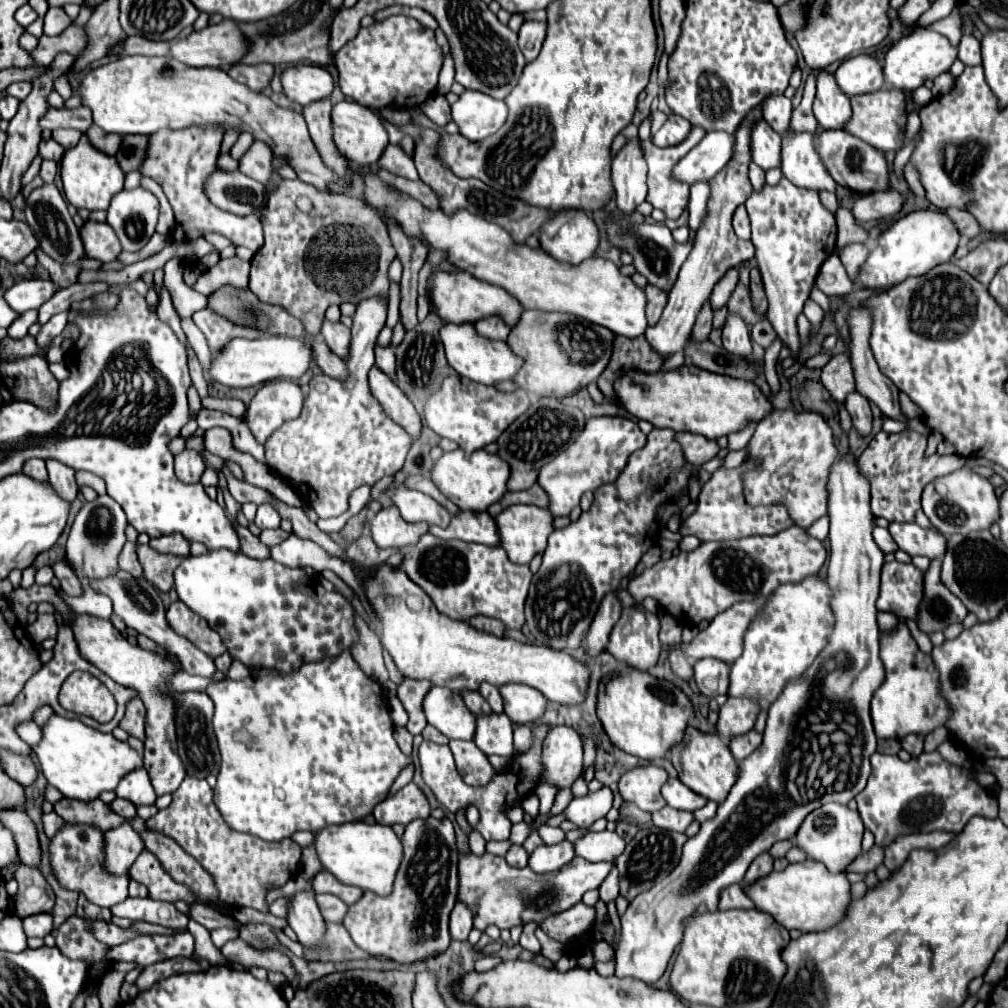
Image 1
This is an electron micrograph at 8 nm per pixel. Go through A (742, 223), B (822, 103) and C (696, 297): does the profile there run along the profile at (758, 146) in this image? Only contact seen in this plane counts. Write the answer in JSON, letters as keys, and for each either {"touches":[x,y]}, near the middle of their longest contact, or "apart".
{"A":"apart","B":"apart","C":{"touches":[750,143]}}

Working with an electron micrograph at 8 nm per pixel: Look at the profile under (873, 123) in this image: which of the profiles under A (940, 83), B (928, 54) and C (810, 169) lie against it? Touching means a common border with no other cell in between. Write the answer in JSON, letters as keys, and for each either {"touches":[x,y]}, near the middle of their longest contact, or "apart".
{"A":"apart","B":{"touches":[895,87]},"C":"apart"}

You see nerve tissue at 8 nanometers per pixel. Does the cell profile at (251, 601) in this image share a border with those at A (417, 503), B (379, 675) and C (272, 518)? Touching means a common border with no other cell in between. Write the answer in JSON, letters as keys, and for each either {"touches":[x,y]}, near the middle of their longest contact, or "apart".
{"A":"apart","B":{"touches":[357,631]},"C":"apart"}

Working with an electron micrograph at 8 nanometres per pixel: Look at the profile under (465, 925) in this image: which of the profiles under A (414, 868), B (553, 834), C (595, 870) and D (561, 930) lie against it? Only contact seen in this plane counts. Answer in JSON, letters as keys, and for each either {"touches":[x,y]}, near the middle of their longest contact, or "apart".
{"A":{"touches":[448,922]},"B":"apart","C":{"touches":[470,911]},"D":"apart"}

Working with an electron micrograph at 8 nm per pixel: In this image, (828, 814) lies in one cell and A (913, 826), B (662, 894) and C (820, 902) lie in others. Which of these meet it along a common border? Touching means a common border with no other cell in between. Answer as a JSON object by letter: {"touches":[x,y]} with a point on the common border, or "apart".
{"A":{"touches":[861,818]},"B":{"touches":[816,809]},"C":{"touches":[825,866]}}

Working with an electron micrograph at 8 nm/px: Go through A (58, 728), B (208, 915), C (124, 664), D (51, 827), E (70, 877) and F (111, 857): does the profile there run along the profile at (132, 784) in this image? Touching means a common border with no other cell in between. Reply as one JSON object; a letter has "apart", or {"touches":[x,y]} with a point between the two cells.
{"A":{"touches":[125,775]},"B":"apart","C":{"touches":[150,781]},"D":"apart","E":"apart","F":"apart"}

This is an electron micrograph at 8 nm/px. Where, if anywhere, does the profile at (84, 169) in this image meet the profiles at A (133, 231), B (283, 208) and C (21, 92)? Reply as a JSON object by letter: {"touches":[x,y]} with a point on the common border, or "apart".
{"A":{"touches":[112,197]},"B":"apart","C":"apart"}

